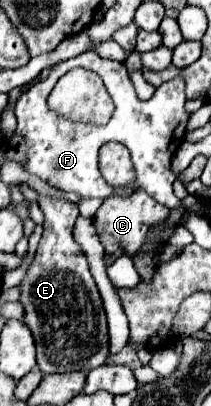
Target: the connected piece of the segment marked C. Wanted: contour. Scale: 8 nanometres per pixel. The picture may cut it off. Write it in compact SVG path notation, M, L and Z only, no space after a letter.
M133 189L129 195L107 197L99 207L99 213L95 215L97 235L101 237L105 253L109 255L107 263L113 263L121 255L133 257L141 249L151 223L161 223L167 215L169 215L169 209L163 205L157 205L157 201L153 201L143 189Z

